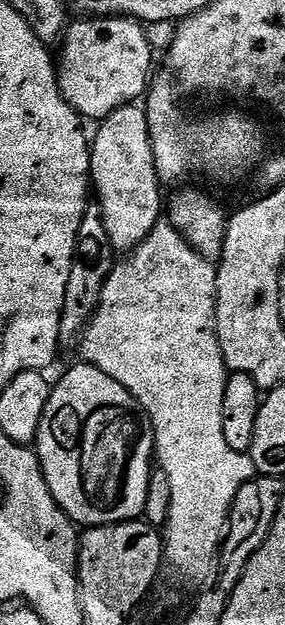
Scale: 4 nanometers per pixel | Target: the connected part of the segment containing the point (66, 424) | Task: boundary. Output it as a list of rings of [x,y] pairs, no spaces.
[[[80,364],[73,366],[49,391],[47,408],[43,412],[43,420],[39,424],[39,432],[35,443],[35,453],[41,462],[41,471],[55,496],[55,500],[61,505],[61,509],[73,519],[74,523],[80,524],[85,528],[94,526],[113,526],[116,522],[131,522],[142,517],[145,505],[149,502],[149,473],[155,470],[155,447],[153,445],[153,424],[150,422],[145,409],[111,376],[107,376],[97,366]]]

